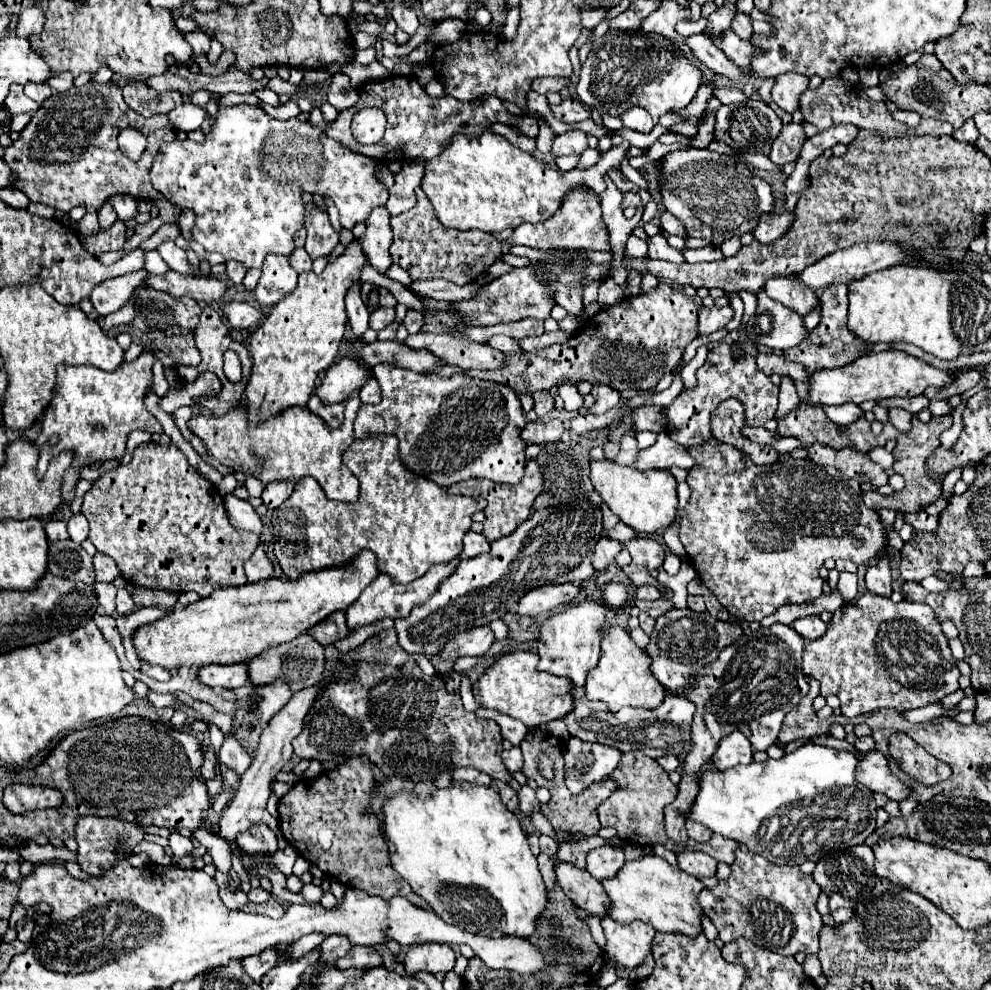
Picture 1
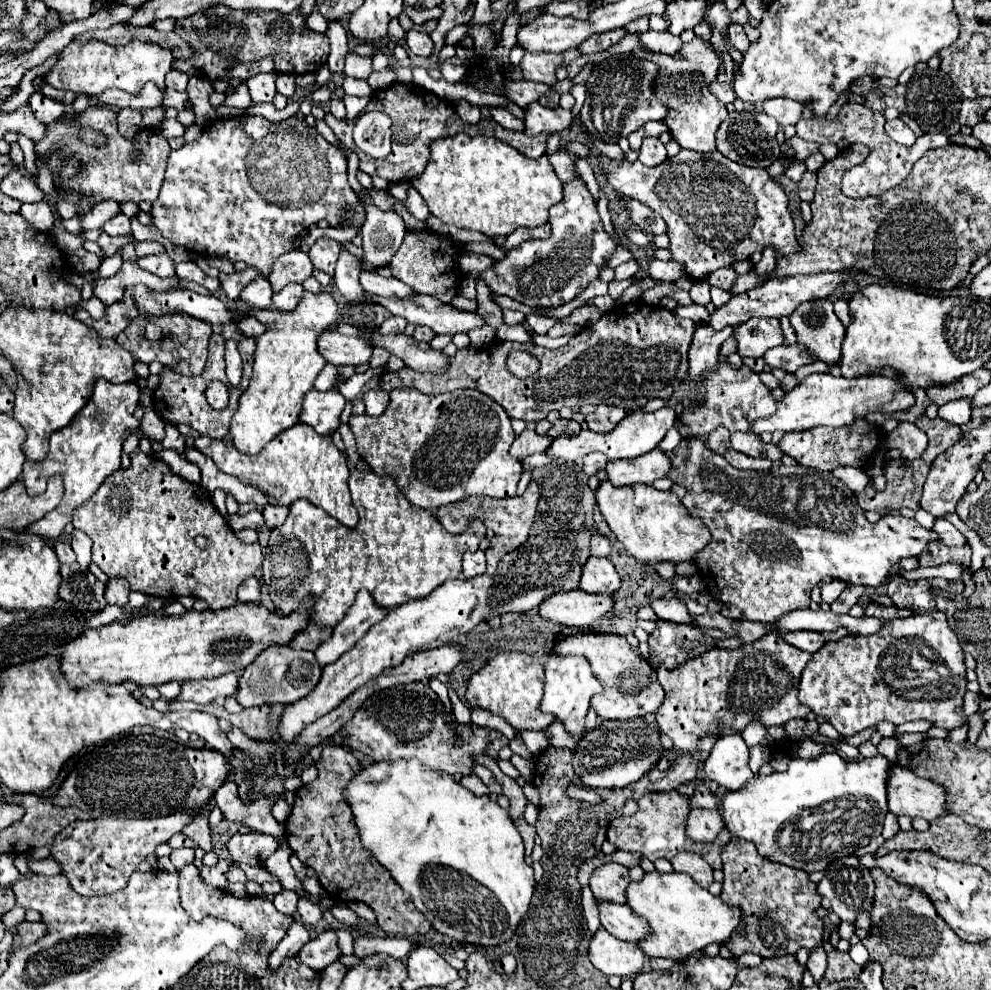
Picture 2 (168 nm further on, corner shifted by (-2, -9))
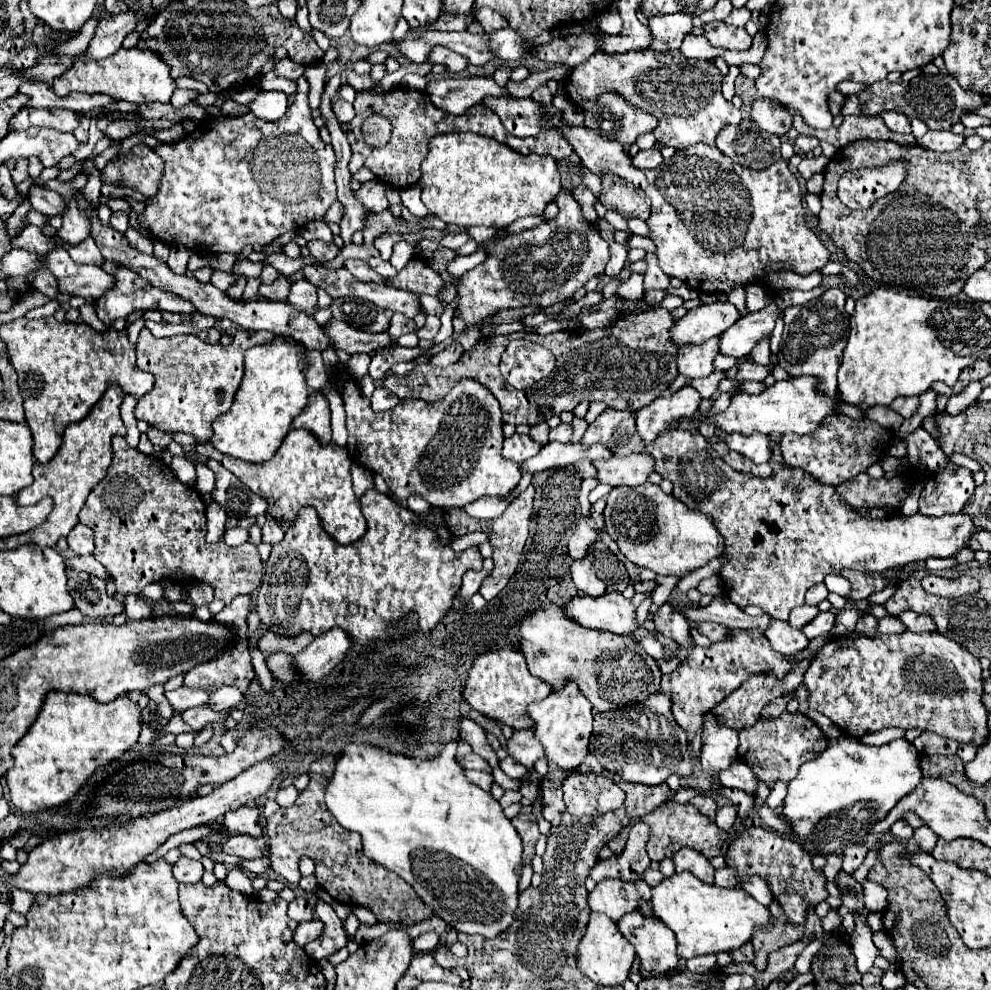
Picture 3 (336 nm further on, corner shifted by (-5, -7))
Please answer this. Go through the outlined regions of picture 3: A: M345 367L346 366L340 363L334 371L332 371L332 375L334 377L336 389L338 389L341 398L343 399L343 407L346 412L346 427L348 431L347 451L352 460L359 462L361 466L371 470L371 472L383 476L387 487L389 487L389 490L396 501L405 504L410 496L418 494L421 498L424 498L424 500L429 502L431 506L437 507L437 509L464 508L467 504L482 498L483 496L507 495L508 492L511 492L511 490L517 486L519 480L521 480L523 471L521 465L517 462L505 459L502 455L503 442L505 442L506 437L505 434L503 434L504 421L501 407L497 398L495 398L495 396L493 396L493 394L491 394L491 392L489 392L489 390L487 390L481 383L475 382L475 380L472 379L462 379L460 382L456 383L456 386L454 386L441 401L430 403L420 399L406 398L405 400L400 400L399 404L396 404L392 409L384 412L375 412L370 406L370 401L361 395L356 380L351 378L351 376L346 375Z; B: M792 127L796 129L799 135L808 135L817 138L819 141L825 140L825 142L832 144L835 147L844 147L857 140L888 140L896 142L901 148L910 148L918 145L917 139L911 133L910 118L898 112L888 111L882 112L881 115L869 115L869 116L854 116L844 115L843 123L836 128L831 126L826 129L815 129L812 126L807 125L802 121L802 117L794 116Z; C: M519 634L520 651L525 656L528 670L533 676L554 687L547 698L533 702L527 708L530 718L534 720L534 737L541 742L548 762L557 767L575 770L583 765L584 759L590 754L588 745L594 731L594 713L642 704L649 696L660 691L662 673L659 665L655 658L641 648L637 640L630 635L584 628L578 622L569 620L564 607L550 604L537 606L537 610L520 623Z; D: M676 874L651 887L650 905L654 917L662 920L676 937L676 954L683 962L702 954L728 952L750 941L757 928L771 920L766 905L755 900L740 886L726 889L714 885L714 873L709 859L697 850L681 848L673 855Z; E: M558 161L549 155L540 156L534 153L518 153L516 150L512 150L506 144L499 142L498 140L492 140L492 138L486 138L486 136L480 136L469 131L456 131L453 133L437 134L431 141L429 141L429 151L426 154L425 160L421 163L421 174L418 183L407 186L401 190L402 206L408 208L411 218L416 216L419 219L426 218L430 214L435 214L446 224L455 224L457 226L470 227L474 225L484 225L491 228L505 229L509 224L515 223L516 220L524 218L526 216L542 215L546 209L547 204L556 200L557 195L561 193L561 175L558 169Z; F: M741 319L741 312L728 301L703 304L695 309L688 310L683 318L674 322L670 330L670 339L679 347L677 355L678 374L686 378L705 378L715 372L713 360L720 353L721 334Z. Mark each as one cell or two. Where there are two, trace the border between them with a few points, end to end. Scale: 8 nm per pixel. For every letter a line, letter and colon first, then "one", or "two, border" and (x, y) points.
A: one
B: two, border (879, 115), (890, 129), (900, 133), (910, 133)
C: two, border (554, 688), (566, 679), (572, 679), (590, 702), (594, 712)
D: two, border (676, 873), (687, 870), (702, 881), (713, 884)
E: two, border (418, 183), (421, 189), (420, 200), (430, 213)
F: two, border (719, 337), (714, 336), (699, 343), (682, 344), (679, 347)

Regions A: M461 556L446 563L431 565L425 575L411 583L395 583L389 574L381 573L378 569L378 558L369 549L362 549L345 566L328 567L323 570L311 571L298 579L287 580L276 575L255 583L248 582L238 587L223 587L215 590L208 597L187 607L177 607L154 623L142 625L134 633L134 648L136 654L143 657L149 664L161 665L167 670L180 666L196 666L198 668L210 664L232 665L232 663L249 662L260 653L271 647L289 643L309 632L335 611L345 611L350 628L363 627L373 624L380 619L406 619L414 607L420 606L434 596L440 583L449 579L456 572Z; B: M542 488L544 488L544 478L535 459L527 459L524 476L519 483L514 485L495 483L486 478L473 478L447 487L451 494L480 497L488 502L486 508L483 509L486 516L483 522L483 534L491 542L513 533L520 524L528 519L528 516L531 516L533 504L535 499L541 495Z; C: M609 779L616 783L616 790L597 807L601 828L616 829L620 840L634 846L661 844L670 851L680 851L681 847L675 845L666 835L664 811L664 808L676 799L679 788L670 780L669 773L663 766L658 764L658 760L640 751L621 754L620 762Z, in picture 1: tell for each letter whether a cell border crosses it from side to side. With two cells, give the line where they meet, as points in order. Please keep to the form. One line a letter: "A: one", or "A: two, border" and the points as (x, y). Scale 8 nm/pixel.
A: two, border (380, 572), (363, 591), (345, 610)
B: one
C: one

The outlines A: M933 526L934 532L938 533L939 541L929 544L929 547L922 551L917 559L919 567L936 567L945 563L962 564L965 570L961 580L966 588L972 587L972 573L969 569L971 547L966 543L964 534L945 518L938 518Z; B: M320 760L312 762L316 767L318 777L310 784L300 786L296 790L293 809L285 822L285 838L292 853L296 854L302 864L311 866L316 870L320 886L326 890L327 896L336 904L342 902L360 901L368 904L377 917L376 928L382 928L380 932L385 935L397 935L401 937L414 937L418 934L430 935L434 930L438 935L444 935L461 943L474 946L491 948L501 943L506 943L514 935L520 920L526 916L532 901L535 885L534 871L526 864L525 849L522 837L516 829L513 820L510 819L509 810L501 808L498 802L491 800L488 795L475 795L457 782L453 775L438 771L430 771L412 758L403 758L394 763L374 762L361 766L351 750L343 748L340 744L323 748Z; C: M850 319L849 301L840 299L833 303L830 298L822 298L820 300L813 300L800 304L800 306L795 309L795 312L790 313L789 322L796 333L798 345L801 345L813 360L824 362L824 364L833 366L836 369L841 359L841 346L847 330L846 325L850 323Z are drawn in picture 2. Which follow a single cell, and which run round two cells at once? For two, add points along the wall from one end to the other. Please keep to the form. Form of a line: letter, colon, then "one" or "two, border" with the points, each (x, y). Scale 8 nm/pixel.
A: two, border (938, 542), (948, 546), (960, 546), (966, 543)
B: two, border (361, 766), (342, 791), (358, 830), (358, 839), (410, 896), (413, 905), (433, 929)
C: two, border (833, 303), (833, 312), (845, 326)

